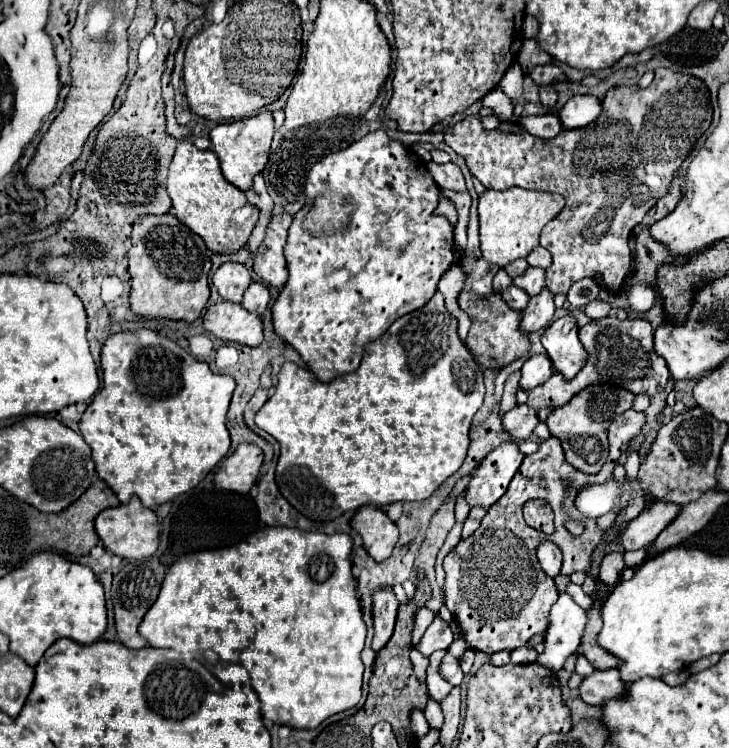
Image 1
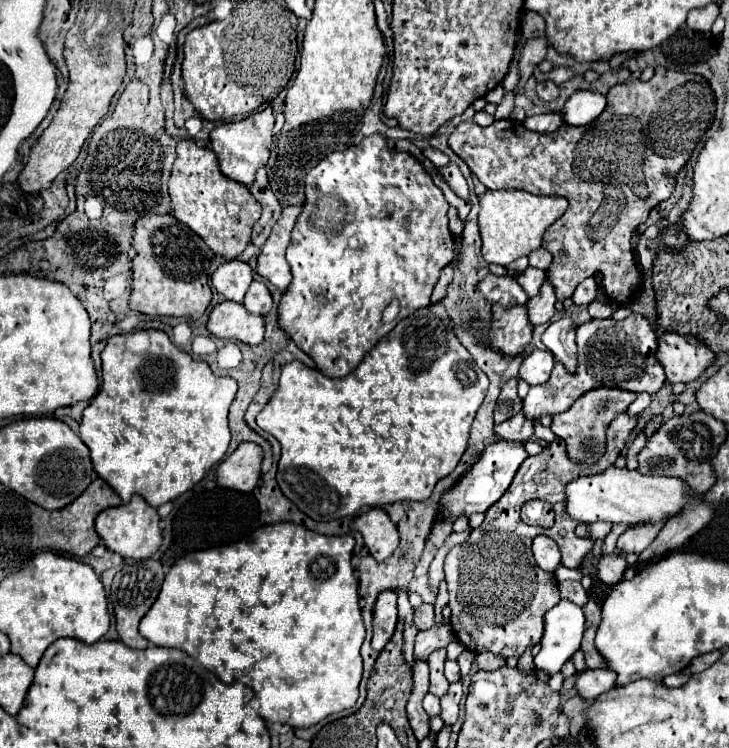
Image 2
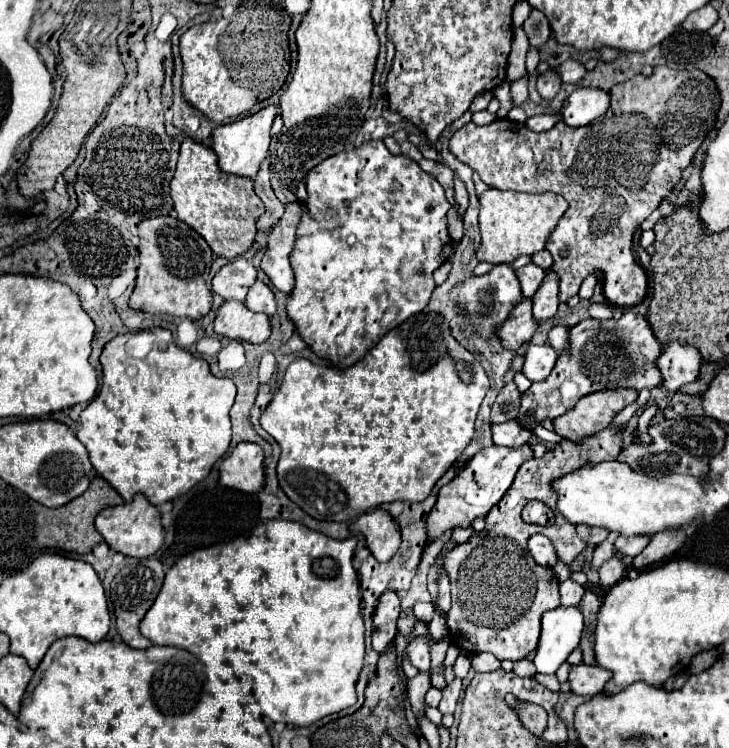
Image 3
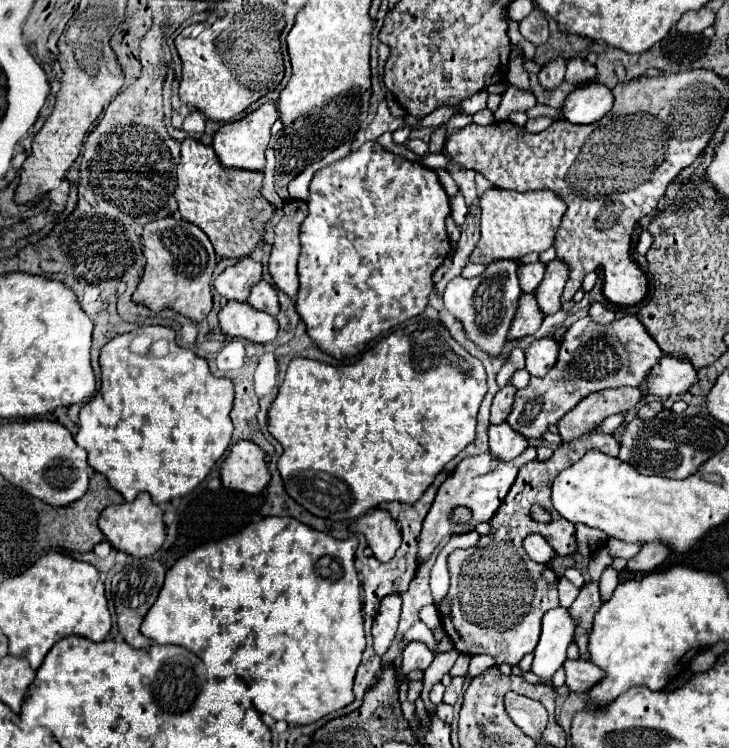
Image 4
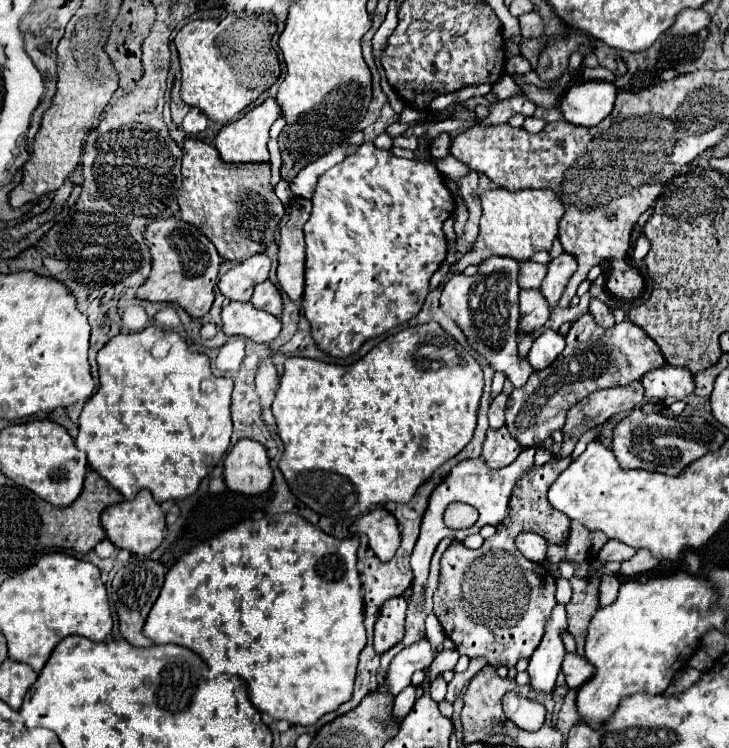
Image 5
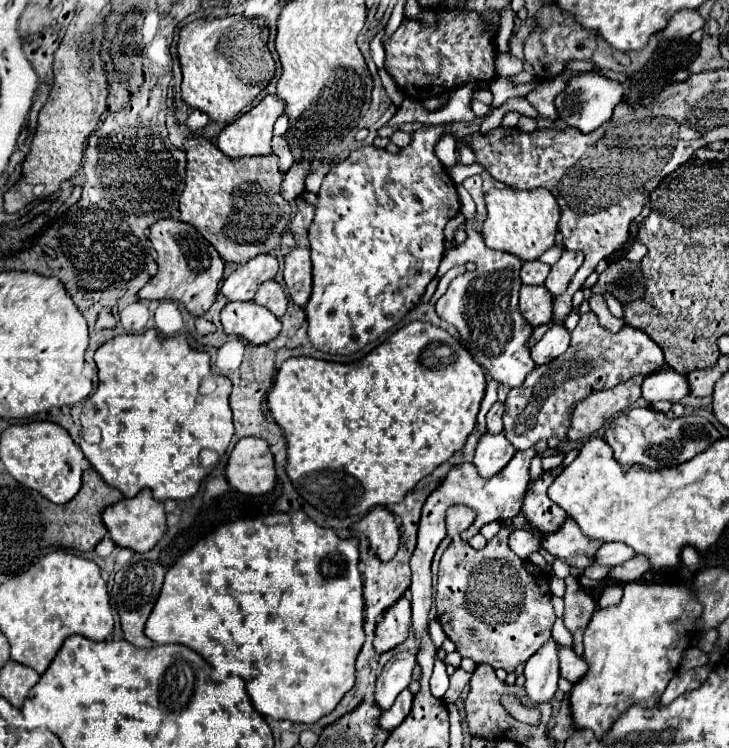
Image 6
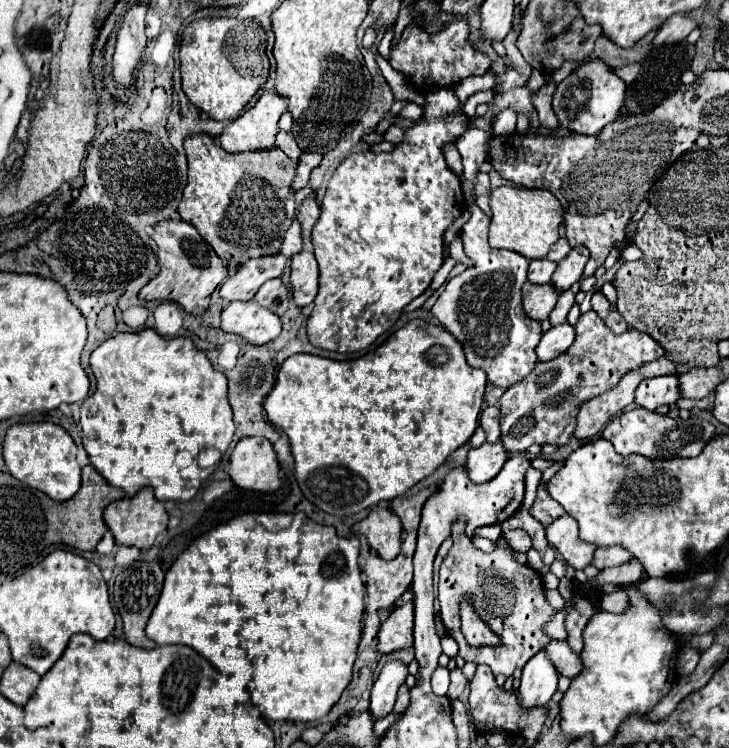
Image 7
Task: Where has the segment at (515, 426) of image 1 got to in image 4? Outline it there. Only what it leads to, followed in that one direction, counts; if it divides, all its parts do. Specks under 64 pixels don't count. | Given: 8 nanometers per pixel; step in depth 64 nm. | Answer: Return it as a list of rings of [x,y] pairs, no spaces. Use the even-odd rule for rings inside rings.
[[[508,422],[490,426],[488,434],[490,434],[490,452],[506,462],[516,458],[528,446],[528,440],[512,426],[508,426]]]

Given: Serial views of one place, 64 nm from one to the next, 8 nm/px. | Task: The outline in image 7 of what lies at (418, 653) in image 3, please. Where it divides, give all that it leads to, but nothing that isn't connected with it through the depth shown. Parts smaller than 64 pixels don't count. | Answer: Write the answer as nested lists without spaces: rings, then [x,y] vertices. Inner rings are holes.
[[[392,660],[382,668],[370,694],[370,714],[374,716],[374,720],[384,718],[392,712],[392,706],[396,702],[396,692],[406,682],[406,676],[408,676],[408,664],[404,664],[402,660]]]

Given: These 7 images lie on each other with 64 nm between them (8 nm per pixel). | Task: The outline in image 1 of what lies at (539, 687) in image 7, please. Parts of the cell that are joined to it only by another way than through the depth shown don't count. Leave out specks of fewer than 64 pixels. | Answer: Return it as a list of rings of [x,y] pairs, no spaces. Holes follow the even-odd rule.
[[[560,594],[550,610],[550,626],[544,640],[546,650],[538,656],[536,662],[540,662],[542,666],[550,666],[550,670],[558,672],[564,660],[578,650],[586,622],[586,610],[582,610],[568,594]]]

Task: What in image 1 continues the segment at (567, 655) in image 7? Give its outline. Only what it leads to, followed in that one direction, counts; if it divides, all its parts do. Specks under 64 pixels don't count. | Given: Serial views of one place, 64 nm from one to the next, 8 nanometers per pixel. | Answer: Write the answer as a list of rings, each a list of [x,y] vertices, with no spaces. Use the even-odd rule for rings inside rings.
[[[596,670],[590,676],[584,678],[584,682],[580,684],[580,698],[590,704],[590,706],[604,706],[604,702],[608,700],[616,700],[620,696],[624,696],[628,692],[628,684],[624,684],[624,680],[620,678],[618,670]]]

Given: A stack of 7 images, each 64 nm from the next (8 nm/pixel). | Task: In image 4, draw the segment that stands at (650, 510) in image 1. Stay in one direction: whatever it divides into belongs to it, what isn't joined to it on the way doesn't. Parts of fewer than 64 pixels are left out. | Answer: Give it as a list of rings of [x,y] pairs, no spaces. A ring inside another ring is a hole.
[[[608,540],[608,550],[610,550],[610,556],[614,556],[614,558],[628,558],[630,560],[640,552],[640,548],[642,548],[640,542],[628,544],[622,540]]]

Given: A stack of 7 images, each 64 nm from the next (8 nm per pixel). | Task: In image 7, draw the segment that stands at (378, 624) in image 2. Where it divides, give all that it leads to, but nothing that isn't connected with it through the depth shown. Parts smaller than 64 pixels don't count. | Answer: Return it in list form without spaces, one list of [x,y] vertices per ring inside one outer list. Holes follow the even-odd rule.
[[[406,602],[404,606],[392,608],[386,622],[382,622],[378,632],[378,652],[388,654],[412,646],[412,626],[414,626],[414,606]]]

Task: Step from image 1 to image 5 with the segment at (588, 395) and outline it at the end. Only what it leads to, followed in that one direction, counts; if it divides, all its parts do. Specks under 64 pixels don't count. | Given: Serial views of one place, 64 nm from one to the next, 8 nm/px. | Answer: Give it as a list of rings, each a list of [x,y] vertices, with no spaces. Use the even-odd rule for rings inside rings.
[[[634,382],[632,386],[624,388],[608,388],[608,390],[598,390],[596,394],[580,400],[576,406],[566,416],[566,424],[562,428],[564,442],[560,452],[554,454],[552,459],[562,458],[570,455],[572,448],[576,446],[578,438],[592,426],[606,422],[608,418],[620,414],[620,412],[630,412],[634,406],[638,406],[644,398],[644,388],[640,382]]]

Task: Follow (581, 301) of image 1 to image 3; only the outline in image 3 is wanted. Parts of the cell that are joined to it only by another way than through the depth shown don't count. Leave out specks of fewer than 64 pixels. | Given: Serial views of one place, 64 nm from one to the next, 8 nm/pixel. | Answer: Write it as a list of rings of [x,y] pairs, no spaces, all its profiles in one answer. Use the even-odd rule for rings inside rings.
[[[588,276],[588,278],[582,282],[580,290],[578,290],[580,300],[590,300],[592,294],[594,294],[594,286],[596,286],[596,276]]]

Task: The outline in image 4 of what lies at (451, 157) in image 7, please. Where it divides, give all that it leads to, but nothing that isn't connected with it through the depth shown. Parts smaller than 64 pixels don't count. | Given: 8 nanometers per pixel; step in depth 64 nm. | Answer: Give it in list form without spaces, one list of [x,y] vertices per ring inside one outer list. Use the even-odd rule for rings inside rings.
[[[438,126],[438,128],[432,132],[430,140],[432,140],[430,152],[434,152],[434,154],[440,154],[440,152],[444,150],[444,144],[446,144],[446,126]]]

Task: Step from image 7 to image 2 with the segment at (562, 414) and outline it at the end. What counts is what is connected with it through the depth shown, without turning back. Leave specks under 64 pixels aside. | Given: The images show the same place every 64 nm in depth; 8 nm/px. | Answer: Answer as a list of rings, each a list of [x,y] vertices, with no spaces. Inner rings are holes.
[[[640,314],[616,322],[608,320],[590,320],[576,330],[576,344],[580,350],[580,362],[576,374],[568,374],[564,366],[556,364],[548,382],[532,386],[524,400],[524,414],[530,420],[538,420],[542,414],[560,414],[568,410],[584,392],[606,386],[606,388],[624,388],[630,392],[648,392],[656,394],[664,382],[666,374],[660,362],[656,360],[656,330]]]

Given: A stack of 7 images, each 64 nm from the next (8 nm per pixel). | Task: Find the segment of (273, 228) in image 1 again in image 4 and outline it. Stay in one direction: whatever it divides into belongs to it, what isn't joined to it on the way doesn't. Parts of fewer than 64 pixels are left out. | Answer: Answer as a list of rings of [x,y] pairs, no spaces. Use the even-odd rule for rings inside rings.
[[[288,200],[282,208],[282,218],[274,228],[272,252],[268,258],[268,272],[278,290],[296,296],[298,274],[296,274],[296,256],[300,254],[300,224],[308,216],[308,204],[302,200]]]

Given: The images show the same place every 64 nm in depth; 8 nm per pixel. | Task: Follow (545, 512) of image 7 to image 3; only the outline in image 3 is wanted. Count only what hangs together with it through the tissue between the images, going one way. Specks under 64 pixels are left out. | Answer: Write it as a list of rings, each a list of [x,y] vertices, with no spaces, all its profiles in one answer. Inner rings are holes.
[[[612,422],[612,424],[610,424],[608,428],[606,428],[606,430],[602,430],[600,434],[596,434],[596,436],[592,436],[592,438],[584,440],[584,444],[574,444],[574,442],[568,442],[568,440],[560,440],[560,442],[558,442],[558,444],[554,444],[554,446],[552,446],[552,448],[550,448],[550,450],[548,450],[548,452],[546,452],[546,454],[544,454],[542,458],[530,458],[530,460],[526,460],[526,462],[524,462],[524,464],[520,466],[520,470],[518,470],[518,474],[516,474],[516,478],[514,478],[514,484],[510,486],[508,494],[504,494],[504,498],[502,498],[502,500],[500,500],[500,502],[498,502],[498,504],[496,504],[496,506],[494,506],[494,508],[492,508],[492,510],[488,512],[488,516],[486,516],[486,528],[484,528],[482,532],[476,532],[476,534],[474,534],[474,536],[472,536],[472,538],[470,538],[468,542],[464,542],[464,544],[458,544],[458,546],[456,546],[454,550],[450,550],[450,552],[446,554],[446,560],[444,560],[444,568],[446,568],[446,572],[448,572],[448,578],[450,578],[450,586],[452,586],[452,608],[450,608],[450,612],[446,614],[446,624],[448,624],[448,632],[450,632],[450,638],[452,638],[452,642],[454,642],[454,644],[458,644],[458,646],[460,646],[462,650],[466,650],[466,652],[470,652],[470,654],[476,654],[476,652],[492,652],[492,654],[494,654],[494,656],[496,656],[498,660],[512,660],[512,662],[516,662],[516,660],[522,660],[522,658],[526,658],[526,656],[528,656],[528,654],[530,654],[532,650],[536,650],[536,644],[538,644],[538,638],[540,638],[540,618],[542,618],[542,614],[544,614],[546,610],[552,610],[552,608],[560,606],[560,594],[558,594],[558,578],[554,576],[554,572],[552,572],[552,570],[548,570],[548,568],[544,568],[544,566],[540,566],[540,564],[536,564],[536,562],[534,562],[534,558],[530,556],[530,552],[528,552],[528,538],[530,538],[532,534],[536,534],[536,532],[542,532],[542,534],[546,534],[546,536],[548,536],[548,538],[550,538],[550,540],[554,542],[554,546],[556,546],[556,552],[560,554],[560,560],[564,560],[566,564],[572,564],[572,560],[574,560],[574,558],[576,558],[576,556],[578,556],[578,554],[580,554],[580,552],[582,552],[582,550],[586,548],[586,544],[584,544],[584,542],[582,542],[582,540],[578,538],[578,534],[576,534],[576,526],[574,526],[572,522],[568,522],[566,518],[562,520],[562,514],[560,514],[560,512],[558,512],[558,508],[556,508],[556,492],[554,492],[554,488],[552,488],[552,482],[554,482],[554,480],[558,480],[558,478],[562,478],[562,476],[566,476],[566,474],[570,474],[570,472],[576,472],[576,470],[578,470],[580,466],[584,466],[584,464],[598,464],[598,462],[606,462],[606,460],[616,460],[616,458],[618,458],[618,454],[620,454],[620,450],[622,450],[622,434],[624,434],[624,428],[626,428],[626,424],[620,424],[620,426],[618,426],[618,424],[614,424],[614,422]],[[530,500],[540,500],[540,502],[548,504],[550,508],[554,508],[554,512],[558,512],[558,514],[556,514],[556,522],[554,522],[552,526],[538,526],[538,524],[526,524],[526,522],[522,522],[522,508],[524,508],[524,504],[526,504],[526,502],[530,502]]]

